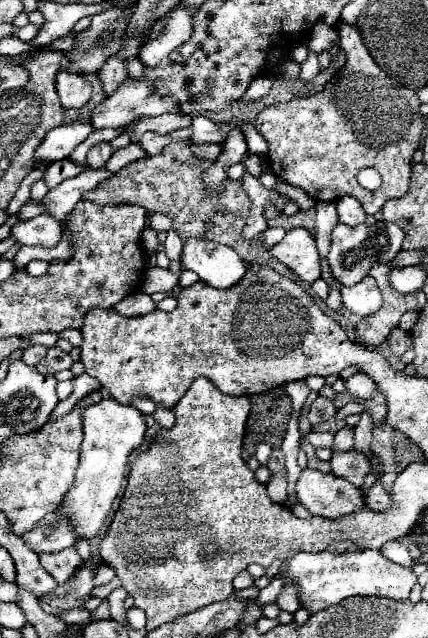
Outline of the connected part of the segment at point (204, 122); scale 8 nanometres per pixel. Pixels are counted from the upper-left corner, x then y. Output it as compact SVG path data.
M194 116L190 124L190 138L188 144L204 144L204 142L216 142L220 144L222 138L228 134L228 128L234 128L238 124L214 124L206 116Z

